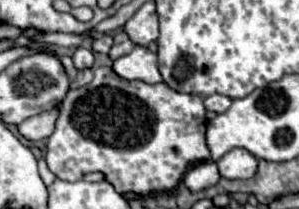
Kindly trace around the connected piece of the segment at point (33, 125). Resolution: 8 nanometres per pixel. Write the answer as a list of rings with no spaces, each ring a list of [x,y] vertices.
[[[51,108],[51,110],[45,110],[41,114],[35,114],[27,120],[23,120],[19,124],[19,132],[31,140],[31,142],[39,142],[39,140],[45,140],[53,134],[55,130],[55,122],[57,122],[57,116],[59,116],[59,108]]]

